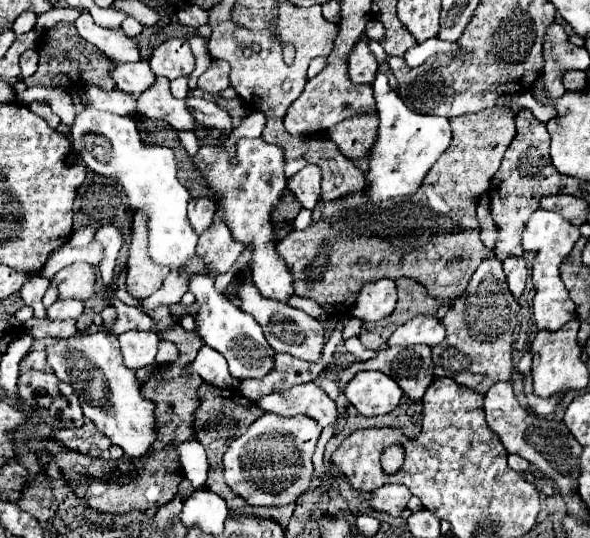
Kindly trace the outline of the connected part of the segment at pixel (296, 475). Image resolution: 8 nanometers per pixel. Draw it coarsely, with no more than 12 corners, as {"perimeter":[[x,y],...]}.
{"perimeter":[[263,415],[223,455],[245,503],[311,491],[321,427]]}

